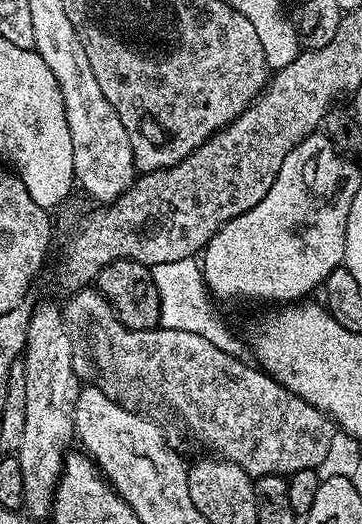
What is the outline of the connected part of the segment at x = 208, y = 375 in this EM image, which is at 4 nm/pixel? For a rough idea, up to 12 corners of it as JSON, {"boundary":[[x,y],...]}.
{"boundary":[[63,307],[73,365],[169,446],[316,469],[333,420],[199,333]]}

